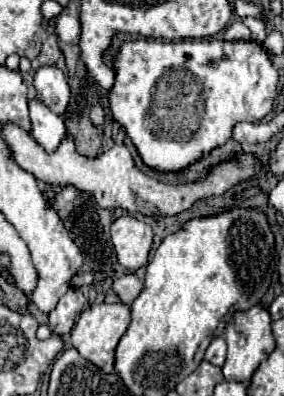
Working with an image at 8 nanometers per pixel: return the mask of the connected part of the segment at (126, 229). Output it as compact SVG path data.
M121 216L111 226L111 242L119 264L129 272L135 272L147 264L153 244L153 230L149 224L133 216Z

